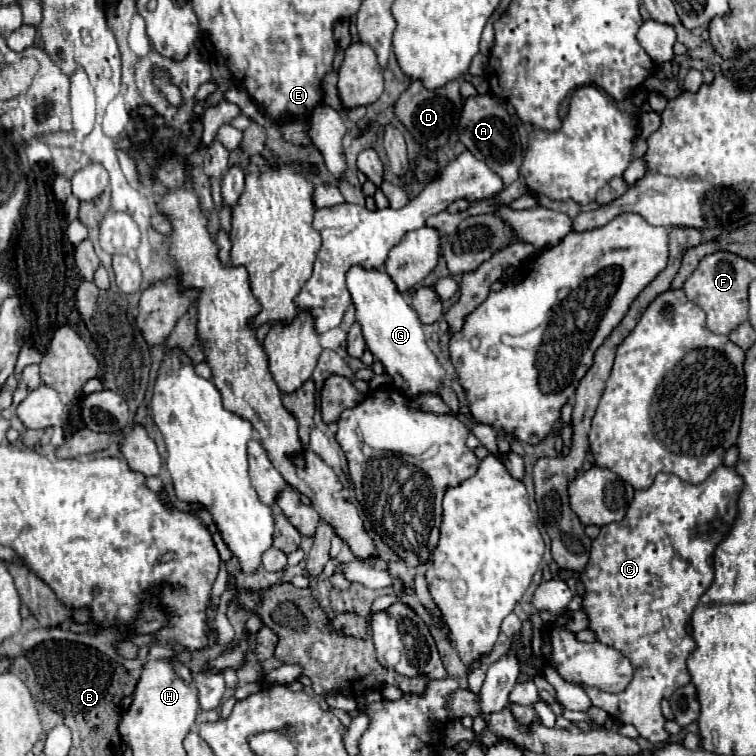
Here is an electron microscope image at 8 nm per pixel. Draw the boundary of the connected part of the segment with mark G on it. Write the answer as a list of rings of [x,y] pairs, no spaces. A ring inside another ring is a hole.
[[[354,266],[346,274],[346,284],[352,294],[352,302],[356,306],[356,318],[358,324],[362,326],[368,350],[384,364],[384,370],[388,372],[392,381],[394,382],[396,374],[401,376],[404,388],[410,396],[418,396],[424,392],[438,394],[446,372],[438,362],[438,358],[428,348],[416,312],[406,302],[406,298],[396,290],[390,276],[382,270],[364,270],[360,266]]]

